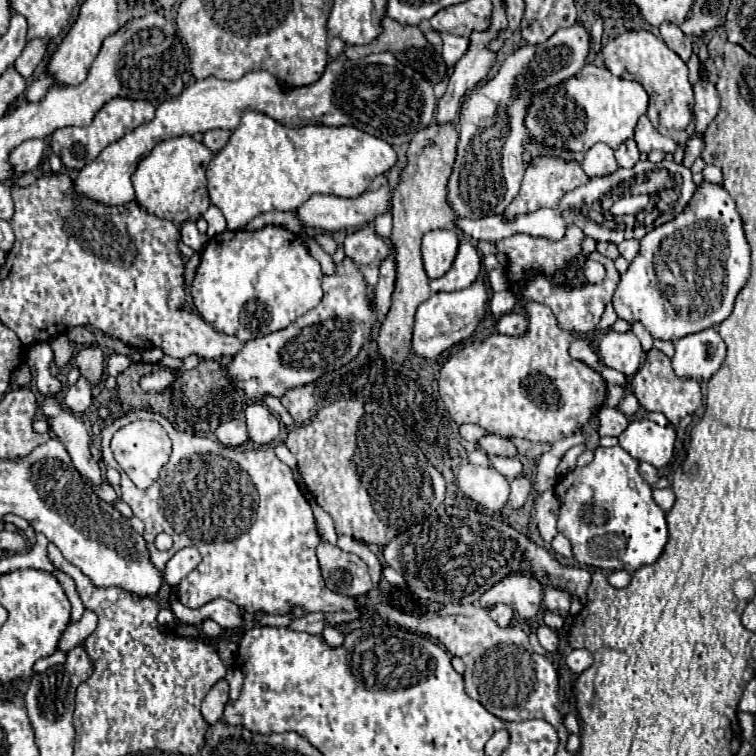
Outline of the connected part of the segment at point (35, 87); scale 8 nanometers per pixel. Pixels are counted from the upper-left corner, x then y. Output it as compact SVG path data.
M43 69L43 73L39 73L39 77L27 87L27 101L31 101L31 103L37 103L37 101L41 101L43 97L45 97L45 93L49 91L49 85L53 83L53 77Z

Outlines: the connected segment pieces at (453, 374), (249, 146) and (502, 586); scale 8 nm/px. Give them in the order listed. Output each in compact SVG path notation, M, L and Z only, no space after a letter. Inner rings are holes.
M523 300L520 305L528 314L529 331L523 337L507 337L495 333L485 341L473 342L452 354L451 359L439 371L439 395L443 397L445 407L457 425L475 423L501 437L509 435L533 443L555 443L559 439L571 437L573 433L579 433L583 423L601 409L607 397L607 383L595 369L569 355L569 345L574 340L574 335L557 325L555 315L547 305L532 300Z
M247 111L241 119L241 125L233 131L229 143L213 157L207 167L207 189L211 203L221 209L227 229L237 231L245 229L251 219L265 211L295 211L303 201L307 201L315 193L337 195L337 197L359 197L369 189L373 177L387 173L397 163L397 155L393 147L377 139L361 129L343 125L343 127L327 127L321 123L305 125L299 129L289 129L279 121L271 119L261 111Z
M515 573L511 577L505 577L499 585L493 585L487 593L483 593L481 607L491 609L503 603L511 607L519 617L529 619L539 613L541 599L543 587L533 577L523 577Z

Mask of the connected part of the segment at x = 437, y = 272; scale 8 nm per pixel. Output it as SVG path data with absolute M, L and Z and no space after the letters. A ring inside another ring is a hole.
M449 229L429 231L423 237L421 251L423 251L423 263L429 279L443 277L449 271L457 255L457 247L459 247L459 237L455 231Z

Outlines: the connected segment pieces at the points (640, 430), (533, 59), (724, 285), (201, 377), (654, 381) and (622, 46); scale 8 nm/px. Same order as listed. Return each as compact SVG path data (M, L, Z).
M649 419L631 421L629 427L619 435L619 445L637 461L647 461L651 465L665 467L673 457L675 429L659 427Z
M581 25L559 29L559 33L541 45L523 45L515 49L487 85L469 91L459 113L457 159L447 181L447 201L457 217L479 219L501 215L517 197L525 175L521 155L529 135L525 127L529 103L537 93L577 75L585 65L589 43L591 37Z
M703 181L693 201L687 203L683 213L673 221L655 227L641 239L639 255L631 261L629 269L621 275L621 283L613 295L613 307L627 323L641 321L655 339L675 341L683 335L703 331L719 325L733 311L735 297L749 279L749 245L741 227L741 217L735 209L735 201L723 189L723 185Z
M203 359L195 369L189 371L177 371L177 379L163 391L163 393L147 393L141 389L139 379L143 375L149 375L159 369L169 369L163 363L131 363L119 377L117 377L117 395L123 405L129 405L133 409L151 409L155 413L161 413L167 417L173 425L185 427L189 425L197 433L211 435L217 425L225 419L235 419L241 415L241 407L245 403L245 393L227 377L227 373L221 369L221 365L213 359Z
M655 347L651 351L647 351L643 365L631 379L631 391L637 395L641 407L645 407L647 411L663 413L673 425L677 425L679 419L683 419L685 415L691 415L701 405L701 399L703 399L699 381L697 379L679 379L671 367L671 359Z
M627 31L615 39L611 39L601 49L605 67L611 69L611 73L627 79L635 79L643 85L643 89L649 93L649 111L647 117L655 125L655 129L671 137L681 149L685 149L687 143L687 127L693 121L693 87L689 83L689 71L687 63L671 51L663 39L655 37L651 31Z

